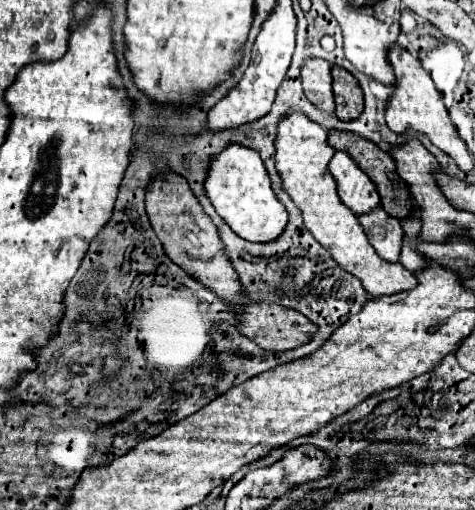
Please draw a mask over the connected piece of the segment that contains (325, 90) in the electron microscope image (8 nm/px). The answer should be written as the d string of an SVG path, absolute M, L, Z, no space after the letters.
M311 59L301 69L305 97L323 113L335 115L335 101L331 89L331 65L325 59Z

